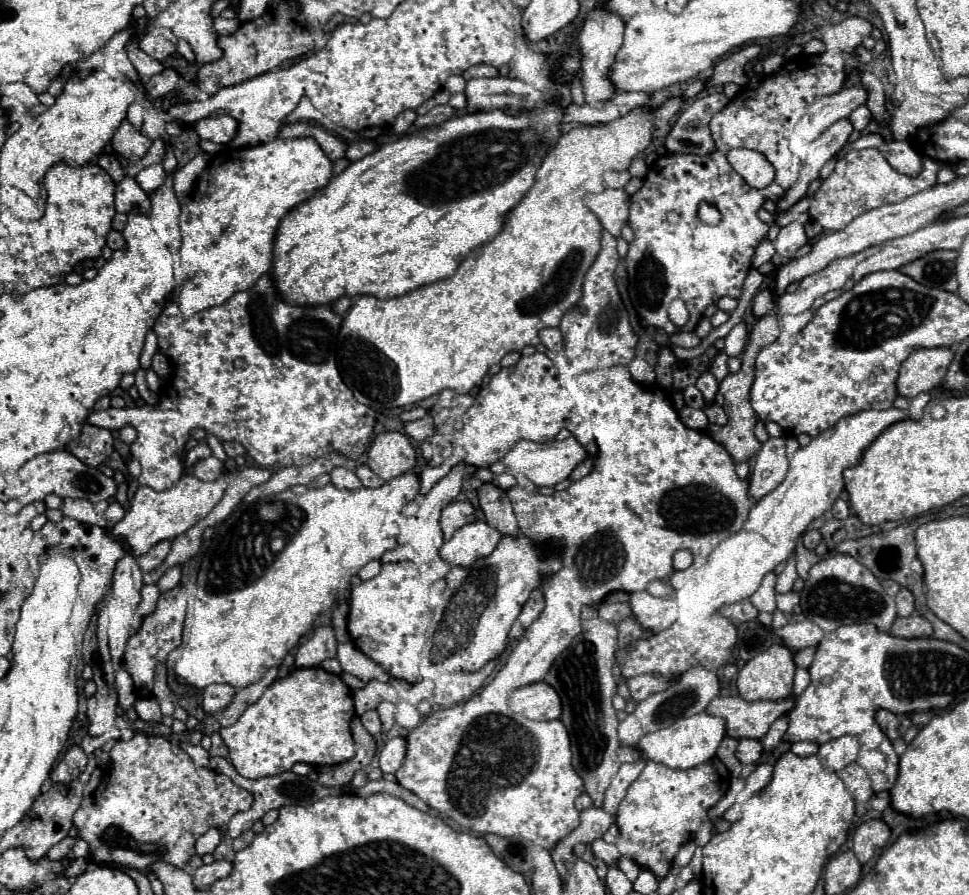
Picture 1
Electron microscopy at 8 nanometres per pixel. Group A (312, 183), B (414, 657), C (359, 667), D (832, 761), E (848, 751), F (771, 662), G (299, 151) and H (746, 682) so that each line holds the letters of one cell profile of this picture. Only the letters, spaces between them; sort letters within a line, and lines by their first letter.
A G
B
C
D E
F H

